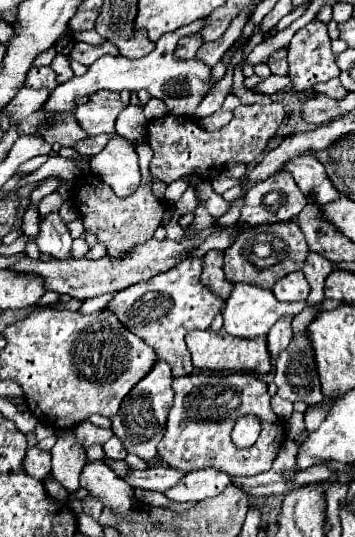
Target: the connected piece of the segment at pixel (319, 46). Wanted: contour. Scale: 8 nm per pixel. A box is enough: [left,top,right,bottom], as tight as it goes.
[287,21,339,93]

